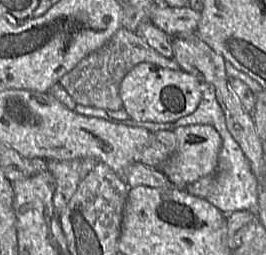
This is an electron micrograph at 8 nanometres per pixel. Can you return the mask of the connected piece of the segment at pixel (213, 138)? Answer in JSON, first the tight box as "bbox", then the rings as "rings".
{"bbox":[160,125,222,189],"rings":[[[187,125],[178,127],[173,132],[176,136],[175,151],[160,170],[173,187],[185,189],[189,184],[215,172],[222,139],[217,130],[211,125]]]}

